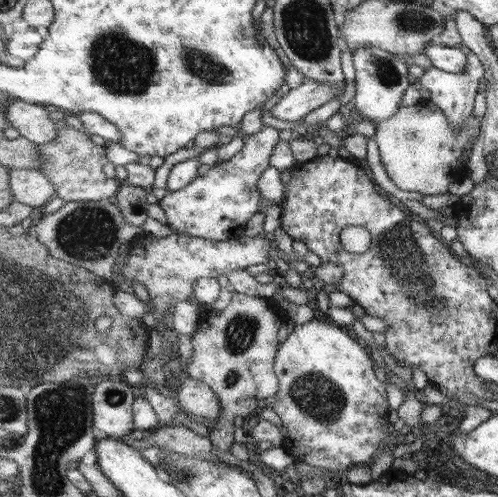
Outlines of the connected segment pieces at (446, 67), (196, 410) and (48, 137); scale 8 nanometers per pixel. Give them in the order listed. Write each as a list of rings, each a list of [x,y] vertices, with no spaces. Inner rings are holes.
[[[434,41],[424,48],[424,54],[439,73],[458,75],[466,71],[468,65],[468,54],[465,54],[460,46],[451,48],[440,41]]]
[[[187,377],[176,389],[176,394],[183,411],[187,411],[193,417],[211,422],[223,416],[219,396],[205,382]]]
[[[15,99],[7,110],[8,124],[37,146],[59,140],[56,120],[49,118],[49,112],[43,105]]]

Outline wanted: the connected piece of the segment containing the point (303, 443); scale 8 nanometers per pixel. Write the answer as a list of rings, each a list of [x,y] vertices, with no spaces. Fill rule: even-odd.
[[[316,318],[307,324],[296,325],[293,332],[289,334],[286,340],[279,346],[278,356],[275,362],[275,375],[280,382],[280,390],[278,395],[276,395],[270,403],[271,408],[275,413],[281,418],[282,426],[286,428],[286,437],[284,438],[284,443],[282,444],[291,454],[296,457],[297,461],[301,461],[312,465],[314,467],[319,467],[323,469],[329,469],[333,472],[335,471],[345,471],[355,469],[359,465],[373,464],[377,455],[380,452],[380,446],[382,442],[386,440],[388,436],[389,424],[389,412],[390,400],[387,398],[387,385],[375,374],[376,364],[371,358],[369,352],[369,347],[366,346],[361,340],[357,339],[354,334],[345,330],[345,328],[326,320],[323,318]]]

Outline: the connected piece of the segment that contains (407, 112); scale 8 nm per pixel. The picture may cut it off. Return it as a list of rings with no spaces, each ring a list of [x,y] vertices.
[[[420,100],[415,105],[402,106],[393,118],[377,122],[373,139],[378,144],[381,162],[388,176],[399,189],[419,192],[425,196],[437,196],[449,192],[449,186],[456,180],[470,176],[468,167],[461,165],[461,156],[465,148],[474,146],[481,134],[481,121],[482,118],[473,115],[464,126],[453,128],[449,124],[447,115],[439,106],[429,100]]]

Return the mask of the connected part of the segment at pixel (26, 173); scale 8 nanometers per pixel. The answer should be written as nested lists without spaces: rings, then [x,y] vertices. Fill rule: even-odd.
[[[37,169],[10,170],[10,185],[14,202],[21,202],[32,208],[44,206],[56,196],[56,186]]]

